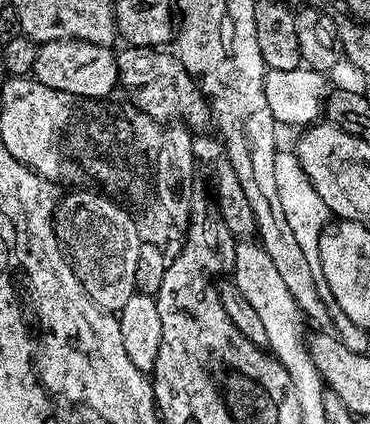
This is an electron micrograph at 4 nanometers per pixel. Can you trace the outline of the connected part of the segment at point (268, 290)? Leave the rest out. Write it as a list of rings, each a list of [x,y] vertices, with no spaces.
[[[260,243],[254,245],[240,245],[236,249],[236,285],[240,288],[243,304],[254,307],[255,313],[266,327],[267,348],[273,357],[286,367],[286,371],[293,381],[294,375],[320,375],[318,367],[314,367],[314,359],[310,359],[305,338],[300,337],[299,321],[301,310],[296,305],[295,298],[286,289],[274,259],[264,250]]]

